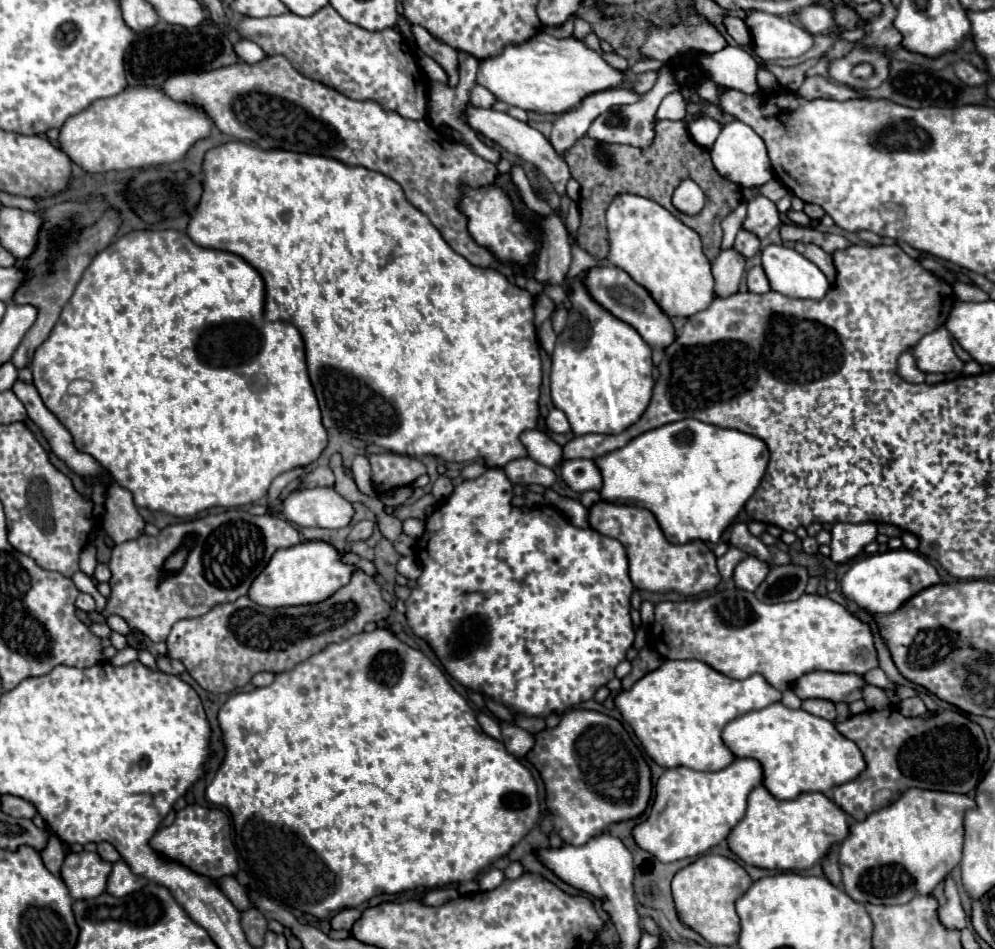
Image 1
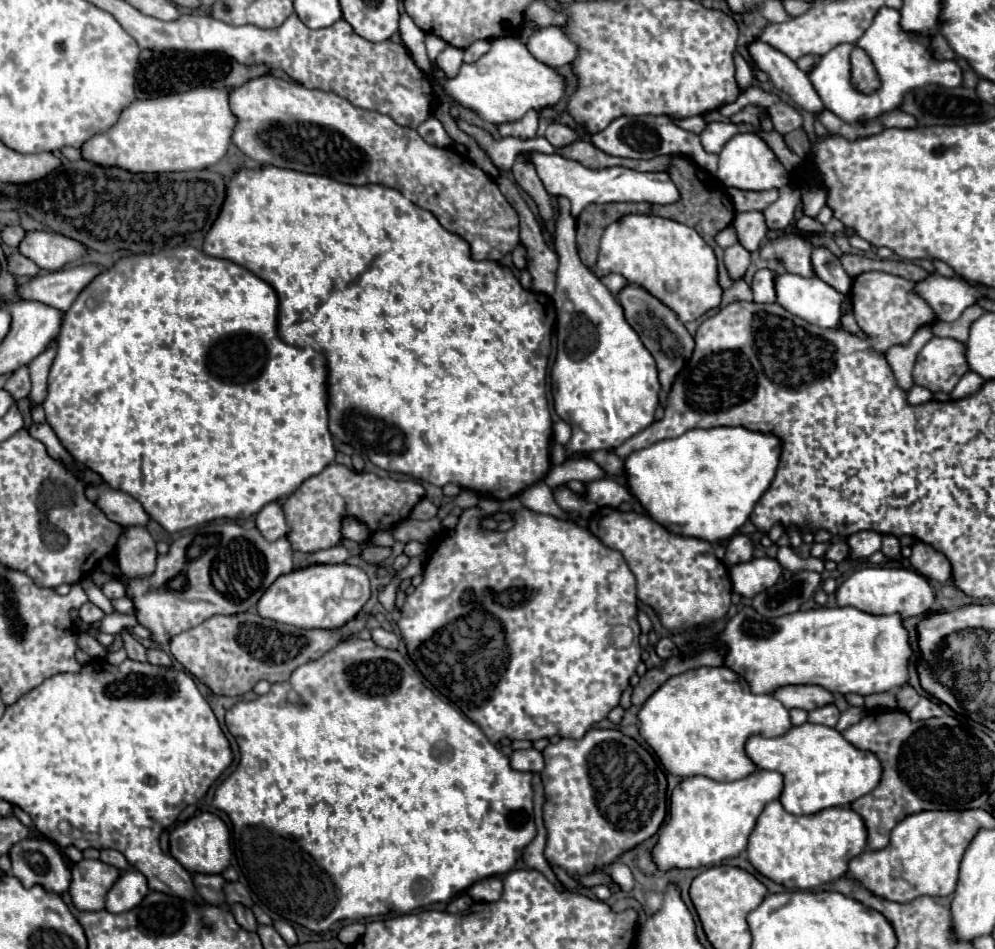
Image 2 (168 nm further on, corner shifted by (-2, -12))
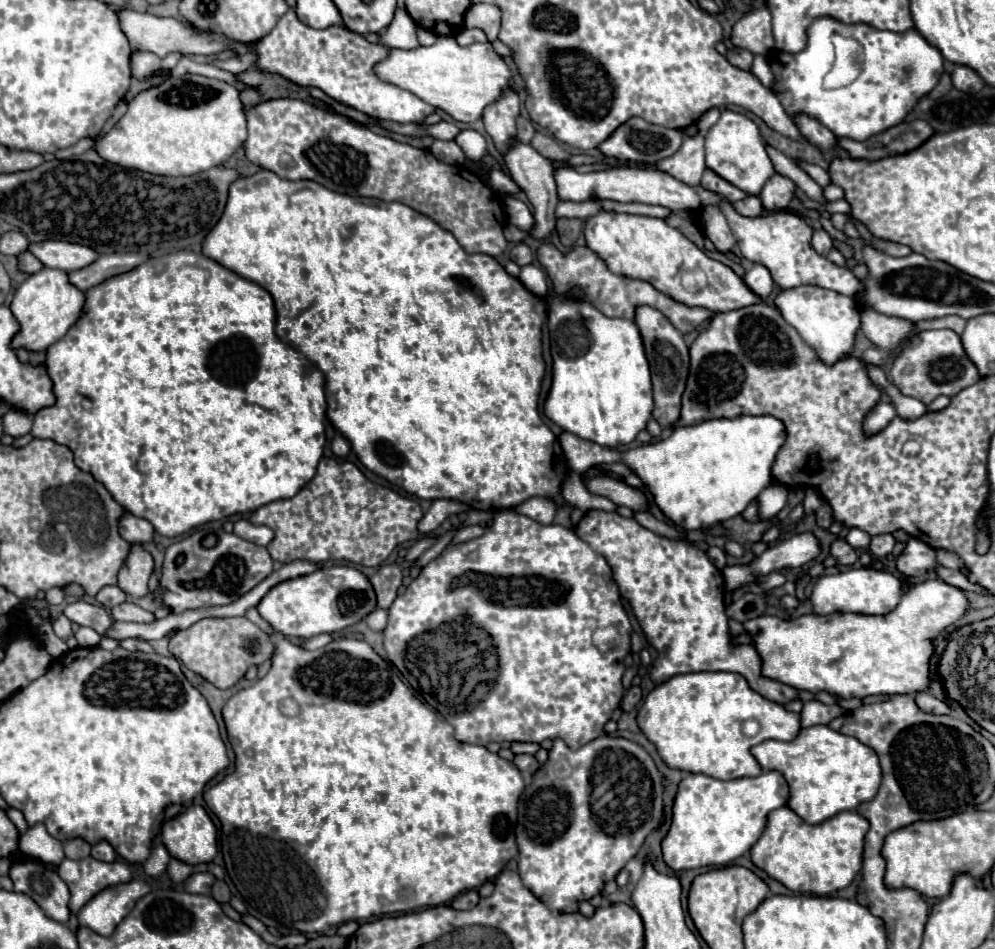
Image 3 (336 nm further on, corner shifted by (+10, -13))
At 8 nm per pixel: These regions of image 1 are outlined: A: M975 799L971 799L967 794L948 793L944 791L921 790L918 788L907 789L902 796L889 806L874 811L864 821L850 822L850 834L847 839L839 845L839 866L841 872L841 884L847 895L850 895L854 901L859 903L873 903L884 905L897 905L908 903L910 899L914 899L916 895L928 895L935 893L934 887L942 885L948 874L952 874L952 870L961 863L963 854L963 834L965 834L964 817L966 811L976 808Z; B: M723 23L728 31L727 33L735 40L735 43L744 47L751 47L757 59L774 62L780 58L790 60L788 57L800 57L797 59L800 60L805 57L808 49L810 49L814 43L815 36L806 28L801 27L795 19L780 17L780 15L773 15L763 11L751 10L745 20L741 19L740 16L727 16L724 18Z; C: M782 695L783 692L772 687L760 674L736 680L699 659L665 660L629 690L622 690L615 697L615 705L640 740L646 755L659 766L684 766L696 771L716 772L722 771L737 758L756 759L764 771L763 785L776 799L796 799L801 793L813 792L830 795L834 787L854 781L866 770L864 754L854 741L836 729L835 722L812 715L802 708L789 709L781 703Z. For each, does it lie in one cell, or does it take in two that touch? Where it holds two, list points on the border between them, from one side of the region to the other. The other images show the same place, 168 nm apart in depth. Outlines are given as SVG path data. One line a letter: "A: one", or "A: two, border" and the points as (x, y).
A: one
B: two, border (745, 20), (751, 33), (752, 48)
C: two, border (780, 702), (772, 702), (757, 710), (741, 714), (722, 729), (721, 738), (736, 758)

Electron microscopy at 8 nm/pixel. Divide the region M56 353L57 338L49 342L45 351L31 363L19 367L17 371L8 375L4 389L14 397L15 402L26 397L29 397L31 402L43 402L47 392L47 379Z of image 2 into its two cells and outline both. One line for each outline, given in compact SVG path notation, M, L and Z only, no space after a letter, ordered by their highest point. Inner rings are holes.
M57 338L49 342L45 351L35 357L31 363L27 365L30 371L30 380L32 381L32 388L29 399L31 402L42 403L47 392L47 379L51 369L52 362L56 358L57 353Z
M27 365L19 367L6 379L4 389L14 397L15 402L23 398L28 398L32 388L32 381L30 380L30 371Z

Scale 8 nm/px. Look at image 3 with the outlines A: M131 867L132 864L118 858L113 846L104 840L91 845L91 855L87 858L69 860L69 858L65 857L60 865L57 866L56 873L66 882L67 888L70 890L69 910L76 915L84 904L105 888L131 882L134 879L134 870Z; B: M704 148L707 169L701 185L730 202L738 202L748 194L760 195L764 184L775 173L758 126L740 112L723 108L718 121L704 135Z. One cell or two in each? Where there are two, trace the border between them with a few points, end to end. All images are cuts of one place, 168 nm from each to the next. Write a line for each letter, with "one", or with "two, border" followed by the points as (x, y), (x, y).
A: two, border (90, 855), (96, 859), (108, 862), (118, 858)
B: two, border (707, 169), (711, 169), (747, 194)

